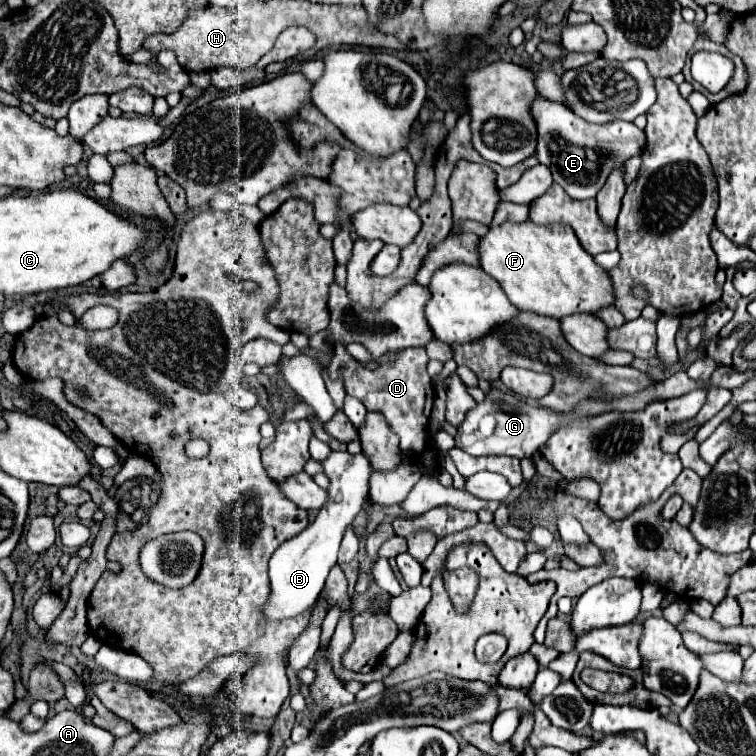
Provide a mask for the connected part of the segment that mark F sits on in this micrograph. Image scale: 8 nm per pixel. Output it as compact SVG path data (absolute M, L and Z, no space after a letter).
M532 220L522 224L504 222L502 226L490 228L490 232L480 238L478 250L482 270L500 282L508 300L518 310L560 320L580 312L598 314L602 308L614 304L610 274L578 244L570 226L544 228Z

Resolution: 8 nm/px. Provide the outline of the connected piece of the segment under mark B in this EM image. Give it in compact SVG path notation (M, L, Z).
M332 452L322 466L324 474L330 478L326 506L312 524L308 524L298 536L286 540L270 558L270 596L264 610L266 622L288 620L314 606L330 568L336 564L342 534L362 510L364 498L370 490L368 478L372 474L372 466L364 454L354 456L350 452Z

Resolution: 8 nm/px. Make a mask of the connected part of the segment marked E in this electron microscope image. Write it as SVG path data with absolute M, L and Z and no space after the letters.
M538 98L532 104L532 116L538 124L538 148L536 158L548 166L554 182L558 182L574 200L594 198L604 186L612 166L618 160L628 160L644 148L644 132L632 122L614 120L608 124L590 124L580 116L574 116L570 108Z

